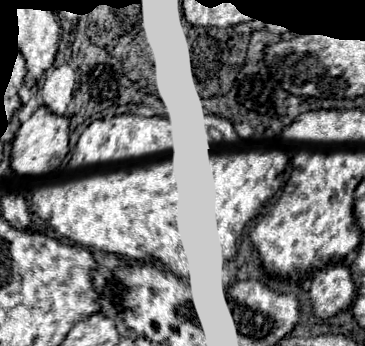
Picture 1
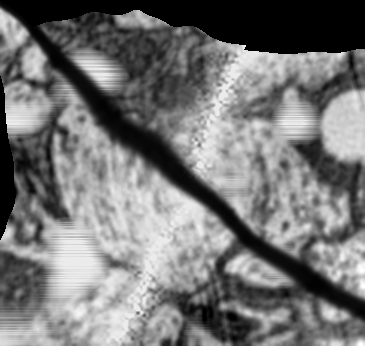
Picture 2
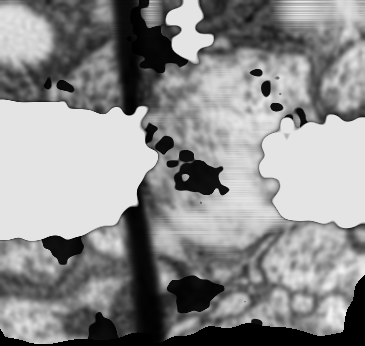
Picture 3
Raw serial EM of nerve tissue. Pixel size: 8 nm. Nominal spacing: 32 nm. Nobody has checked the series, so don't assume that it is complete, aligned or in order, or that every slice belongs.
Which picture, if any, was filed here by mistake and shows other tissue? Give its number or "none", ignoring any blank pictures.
none

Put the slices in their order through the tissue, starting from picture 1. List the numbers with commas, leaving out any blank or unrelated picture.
1, 2, 3

